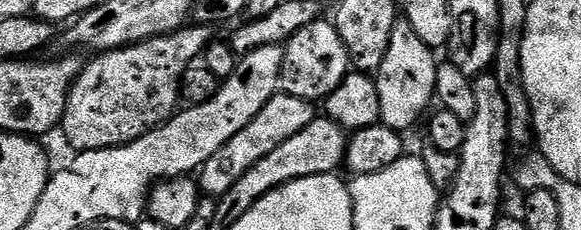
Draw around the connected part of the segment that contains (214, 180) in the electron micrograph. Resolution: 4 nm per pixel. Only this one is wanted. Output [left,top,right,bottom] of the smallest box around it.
[199,92,315,199]

